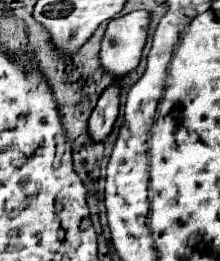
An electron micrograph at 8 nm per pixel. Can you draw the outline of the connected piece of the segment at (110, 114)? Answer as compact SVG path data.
M114 81L98 99L96 109L90 117L90 137L94 141L102 141L114 127L114 121L120 111L120 81Z

